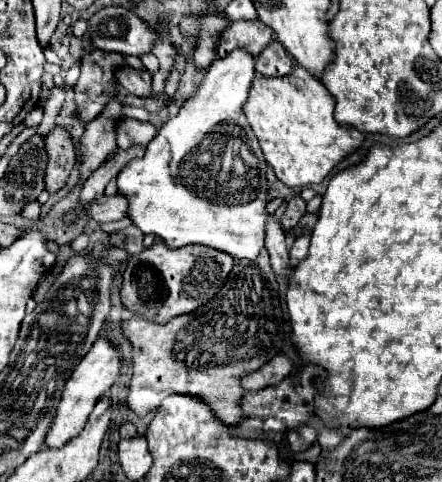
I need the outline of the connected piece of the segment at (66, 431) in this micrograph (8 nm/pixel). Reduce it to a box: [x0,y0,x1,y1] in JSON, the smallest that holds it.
[43,338,121,448]

